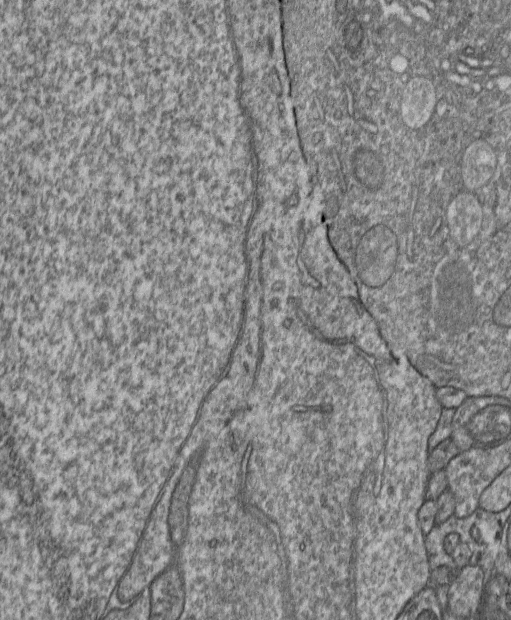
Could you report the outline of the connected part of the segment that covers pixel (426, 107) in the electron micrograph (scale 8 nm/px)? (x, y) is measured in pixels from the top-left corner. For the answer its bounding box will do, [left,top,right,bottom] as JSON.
[400,79,435,130]

